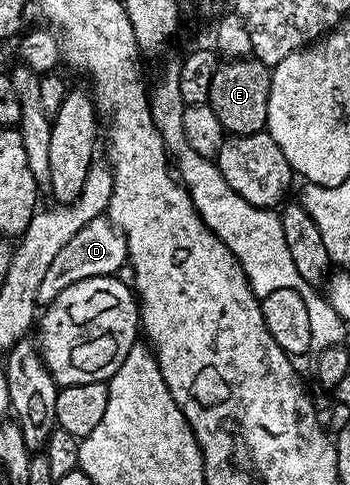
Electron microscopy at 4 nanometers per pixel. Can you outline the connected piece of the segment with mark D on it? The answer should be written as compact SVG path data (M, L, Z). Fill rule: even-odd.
M105 215L92 218L88 226L76 230L66 246L61 247L56 258L52 258L52 264L48 266L48 272L38 287L38 298L43 305L50 305L68 286L80 282L84 278L96 278L97 276L113 276L119 270L118 267L127 263L126 239L122 233L110 223Z

